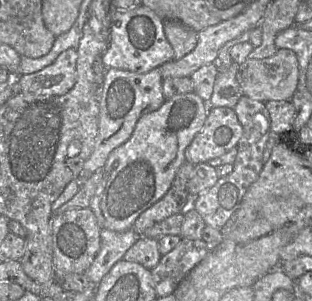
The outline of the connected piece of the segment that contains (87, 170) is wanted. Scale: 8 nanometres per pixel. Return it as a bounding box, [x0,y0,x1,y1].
[81,68,165,178]

